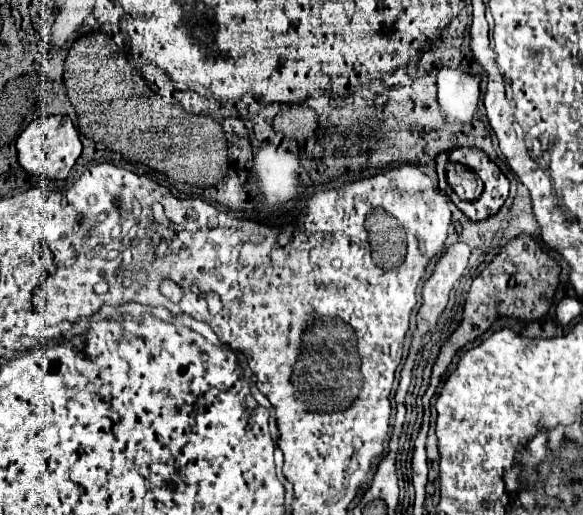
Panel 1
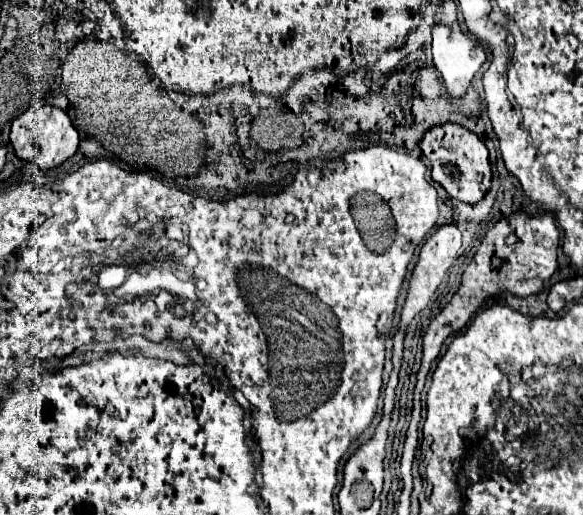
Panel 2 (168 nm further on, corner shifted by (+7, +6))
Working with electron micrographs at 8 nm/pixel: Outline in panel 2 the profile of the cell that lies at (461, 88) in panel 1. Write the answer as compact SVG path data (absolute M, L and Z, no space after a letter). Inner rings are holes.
M445 23L433 25L433 61L445 81L447 91L453 97L463 97L467 93L467 87L475 71L485 63L485 59L487 59L487 49L479 41L473 41L471 35L467 35L459 25L445 25Z

